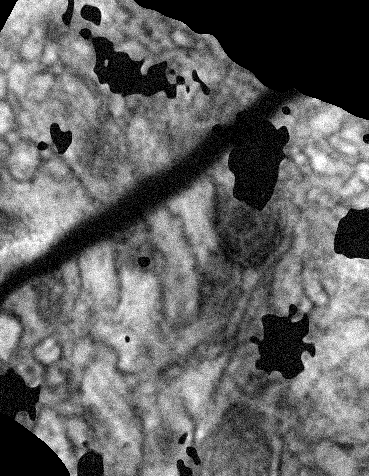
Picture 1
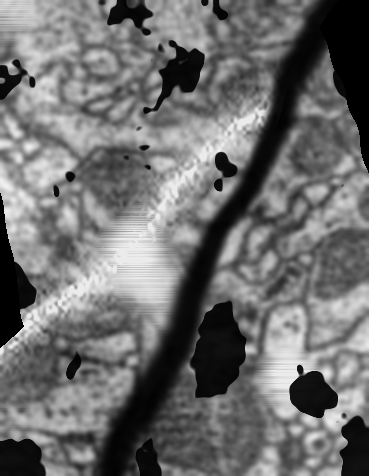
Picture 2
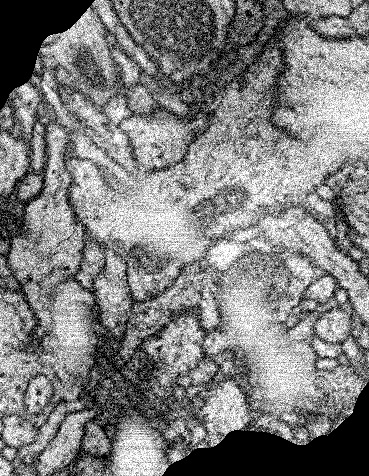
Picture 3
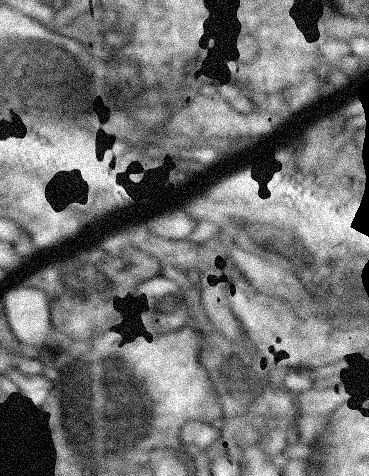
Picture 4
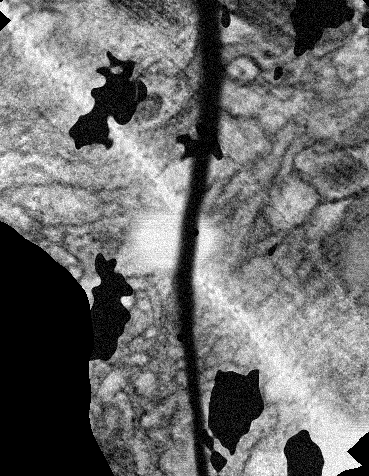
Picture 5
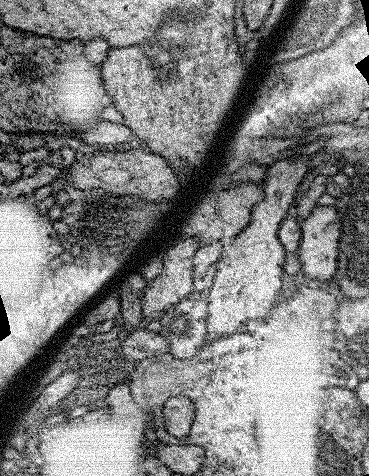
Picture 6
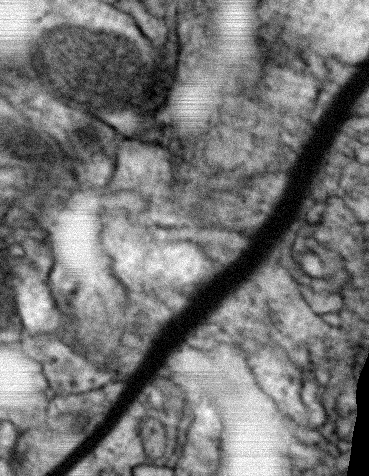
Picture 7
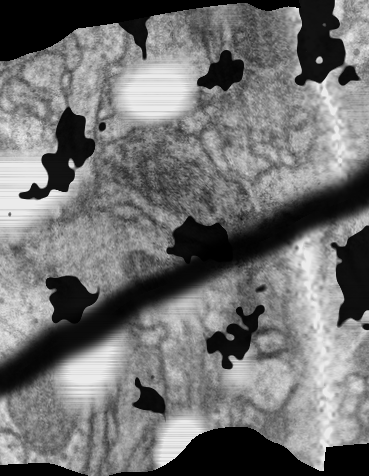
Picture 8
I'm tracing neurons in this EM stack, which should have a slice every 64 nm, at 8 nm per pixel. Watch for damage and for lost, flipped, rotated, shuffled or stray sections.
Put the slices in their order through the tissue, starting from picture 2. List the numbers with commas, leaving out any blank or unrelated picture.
2, 4, 1, 5, 7, 6, 3, 8

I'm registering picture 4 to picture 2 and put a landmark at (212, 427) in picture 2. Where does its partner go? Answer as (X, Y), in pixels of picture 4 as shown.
(101, 406)

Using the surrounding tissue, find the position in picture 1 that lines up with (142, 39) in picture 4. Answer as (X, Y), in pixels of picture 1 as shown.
(316, 386)

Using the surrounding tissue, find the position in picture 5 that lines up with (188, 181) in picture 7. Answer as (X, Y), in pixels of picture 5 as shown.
(254, 225)

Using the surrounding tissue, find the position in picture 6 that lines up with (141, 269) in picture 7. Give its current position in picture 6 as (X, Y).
(221, 215)

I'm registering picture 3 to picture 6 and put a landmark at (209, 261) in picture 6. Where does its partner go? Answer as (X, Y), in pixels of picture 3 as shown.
(88, 248)

